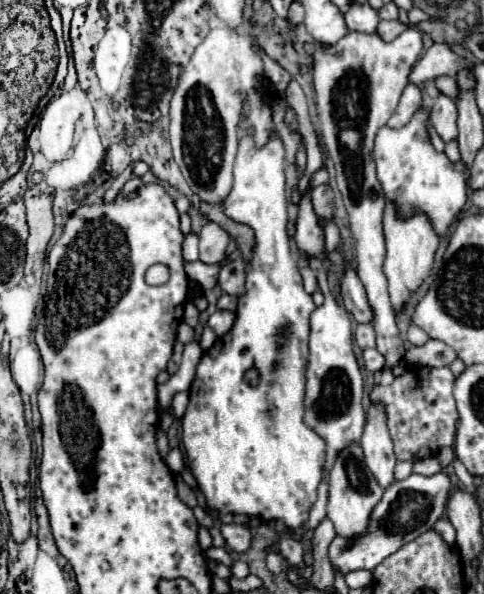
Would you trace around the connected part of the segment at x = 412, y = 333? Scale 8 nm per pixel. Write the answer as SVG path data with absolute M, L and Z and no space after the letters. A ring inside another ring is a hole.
M411 325L411 327L409 327L409 333L407 333L407 337L409 337L411 345L425 345L425 341L429 341L427 333L425 333L423 329L419 329L417 325Z

